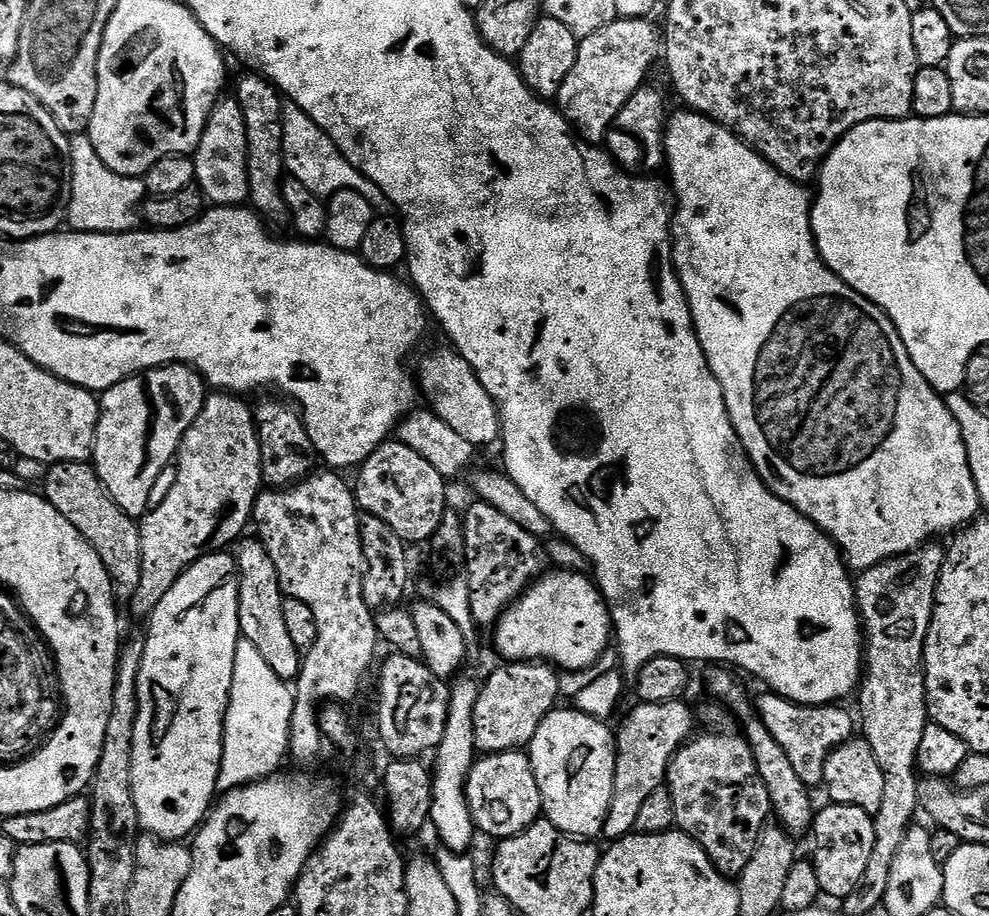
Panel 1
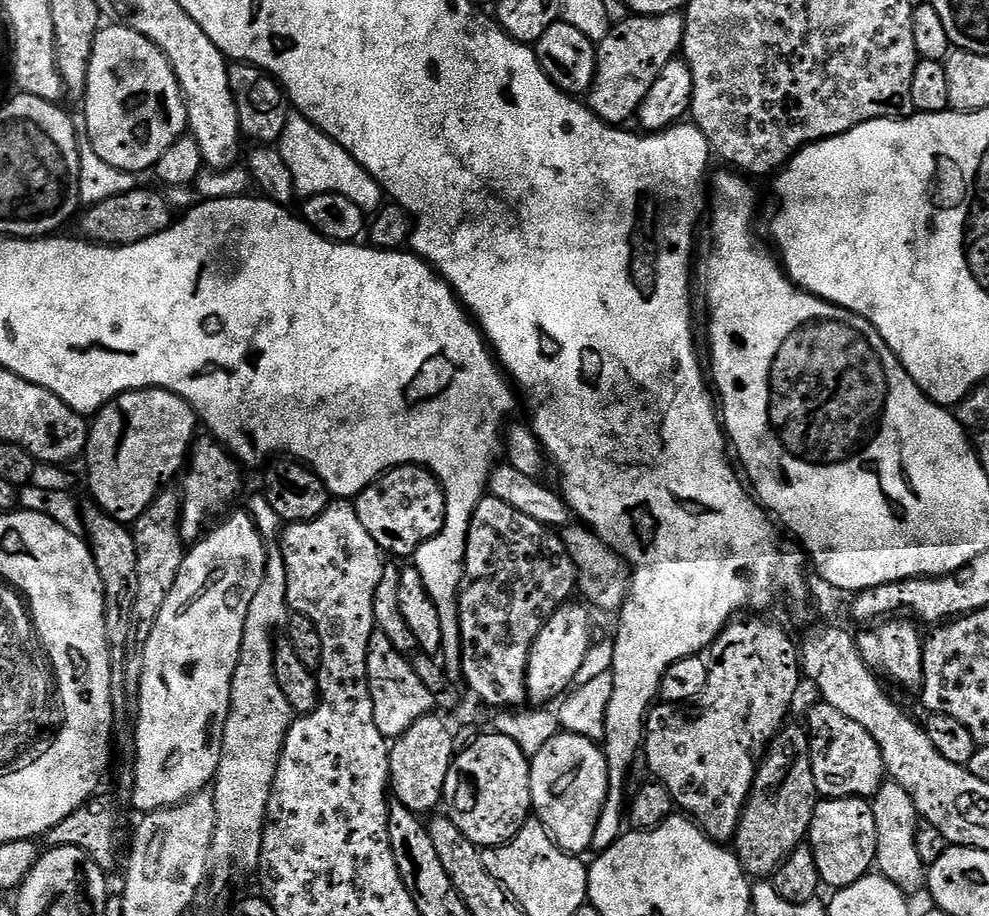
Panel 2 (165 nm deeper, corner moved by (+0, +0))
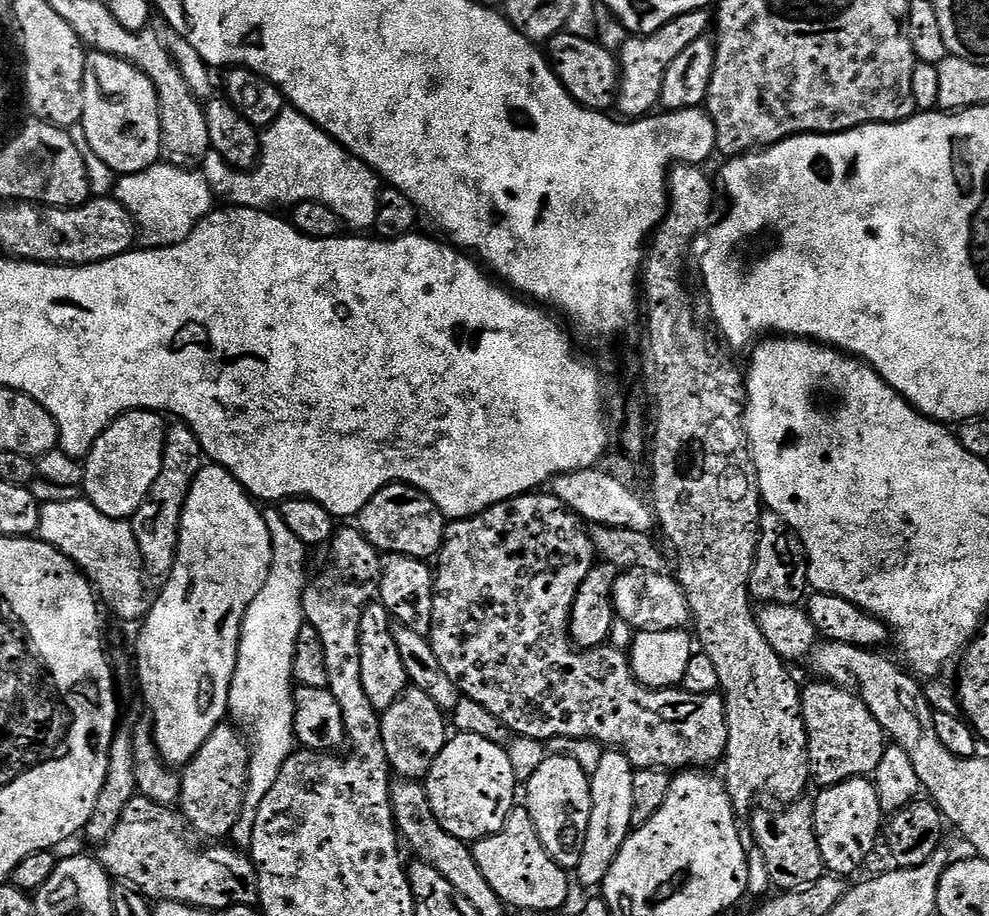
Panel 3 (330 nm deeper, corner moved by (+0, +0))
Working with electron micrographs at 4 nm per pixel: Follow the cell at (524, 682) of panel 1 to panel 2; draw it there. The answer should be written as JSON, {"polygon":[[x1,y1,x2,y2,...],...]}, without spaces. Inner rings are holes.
{"polygon":[[566,604,557,607,545,620,528,655,528,673,524,681,528,687,527,699,533,700,531,703,536,706,551,705,555,696,563,697,573,687,575,675,594,640,594,636,588,633,589,609,579,608,576,604]]}

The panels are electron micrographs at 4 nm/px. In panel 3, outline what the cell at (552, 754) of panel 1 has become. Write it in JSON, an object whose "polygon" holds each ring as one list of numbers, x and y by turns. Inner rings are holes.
{"polygon":[[545,755,544,761,526,783,526,807,542,846,565,870,574,870,582,858,586,830,592,813,592,781,572,757]]}

